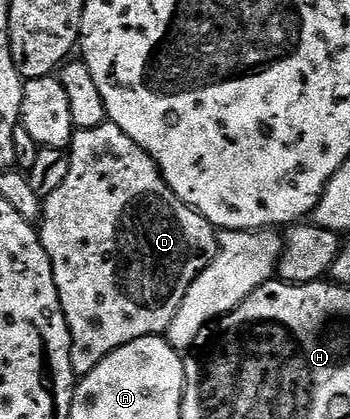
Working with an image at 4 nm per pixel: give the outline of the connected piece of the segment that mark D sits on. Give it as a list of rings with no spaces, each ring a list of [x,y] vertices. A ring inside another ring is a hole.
[[[108,122],[93,130],[76,131],[71,138],[69,155],[71,158],[69,178],[65,178],[64,185],[43,200],[43,215],[38,221],[37,231],[39,241],[45,246],[45,254],[49,254],[61,310],[65,314],[67,325],[71,331],[73,370],[76,377],[82,378],[88,376],[106,356],[113,354],[113,350],[117,350],[137,338],[166,333],[167,327],[171,325],[181,306],[181,302],[185,302],[185,294],[189,290],[189,286],[193,286],[193,282],[211,264],[212,258],[217,254],[219,237],[216,229],[212,228],[211,223],[200,212],[194,212],[188,204],[181,202],[181,198],[177,198],[177,194],[173,194],[173,190],[169,190],[165,178],[159,172],[158,166],[155,165],[155,159],[145,150],[141,150],[141,146],[137,146],[137,142],[133,142],[133,138],[129,138],[115,124]]]

